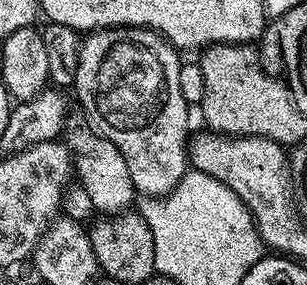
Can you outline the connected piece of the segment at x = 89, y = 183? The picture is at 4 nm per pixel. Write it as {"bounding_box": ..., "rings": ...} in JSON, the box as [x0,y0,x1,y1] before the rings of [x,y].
{"bounding_box":[66,123,138,215],"rings":[[[84,123],[67,126],[66,144],[74,154],[74,171],[78,176],[79,188],[90,195],[95,212],[100,215],[127,214],[131,210],[128,208],[131,207],[132,200],[134,205],[138,194],[134,187],[134,179],[130,179],[130,167],[126,167],[126,159],[122,159],[122,151],[118,151],[114,143],[110,143]]]}

